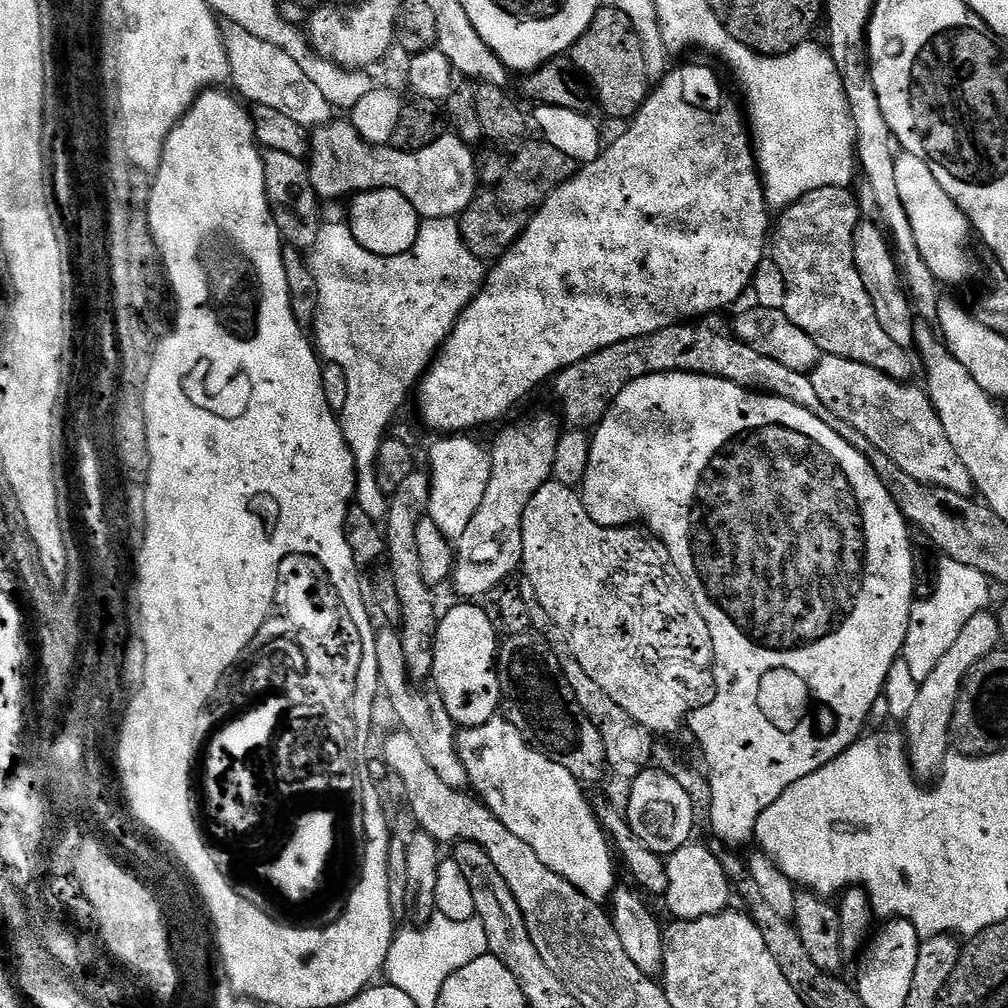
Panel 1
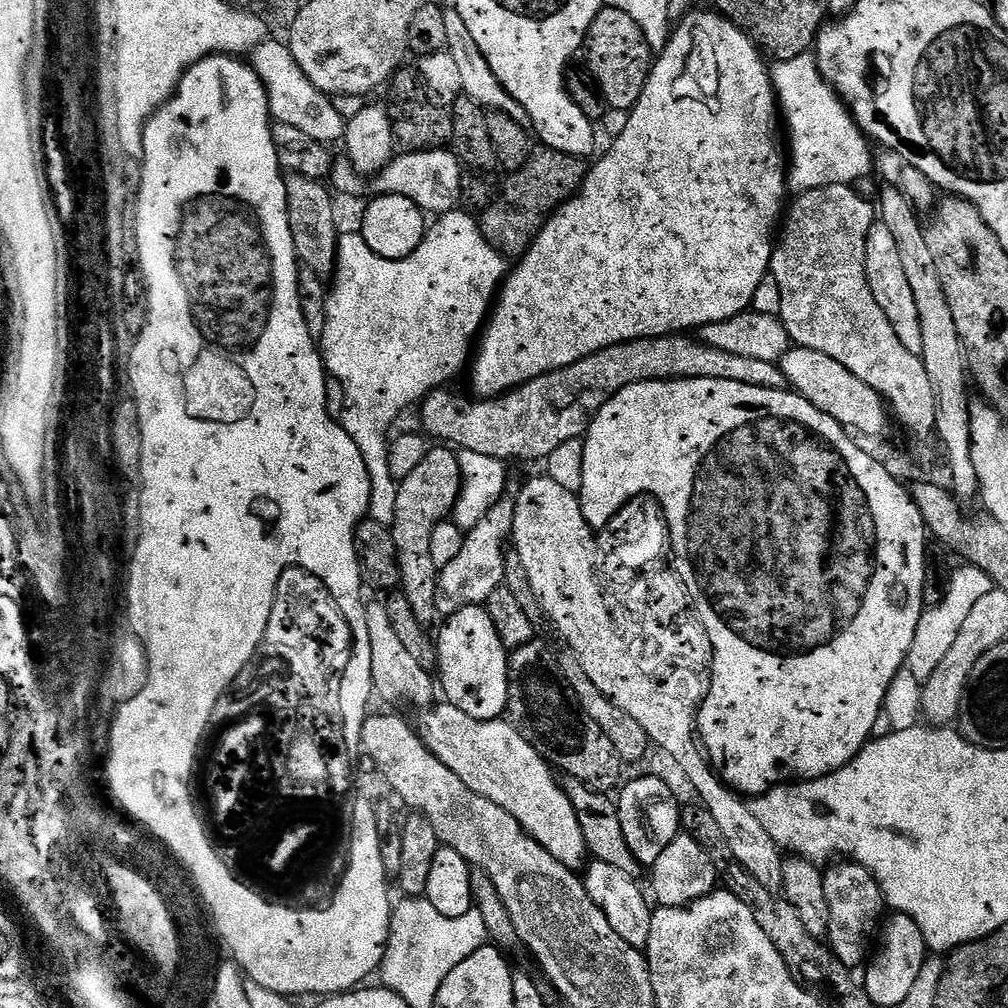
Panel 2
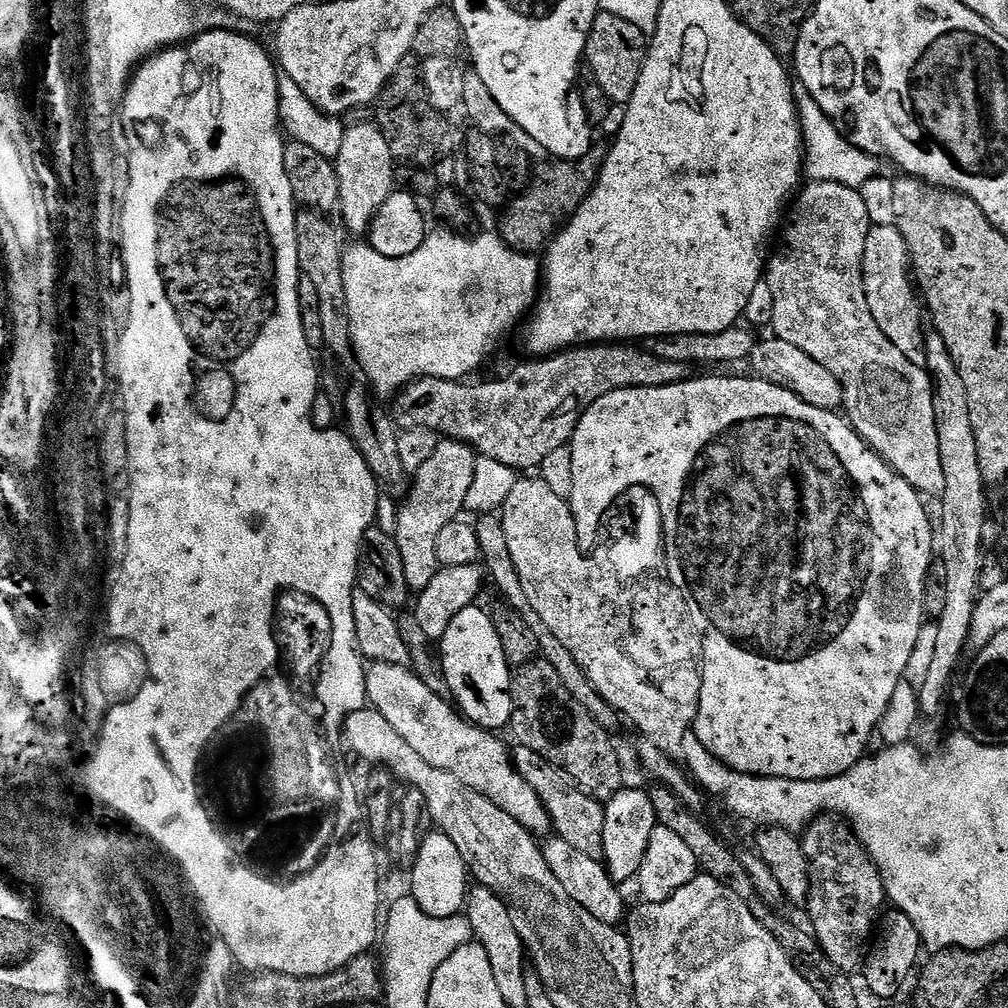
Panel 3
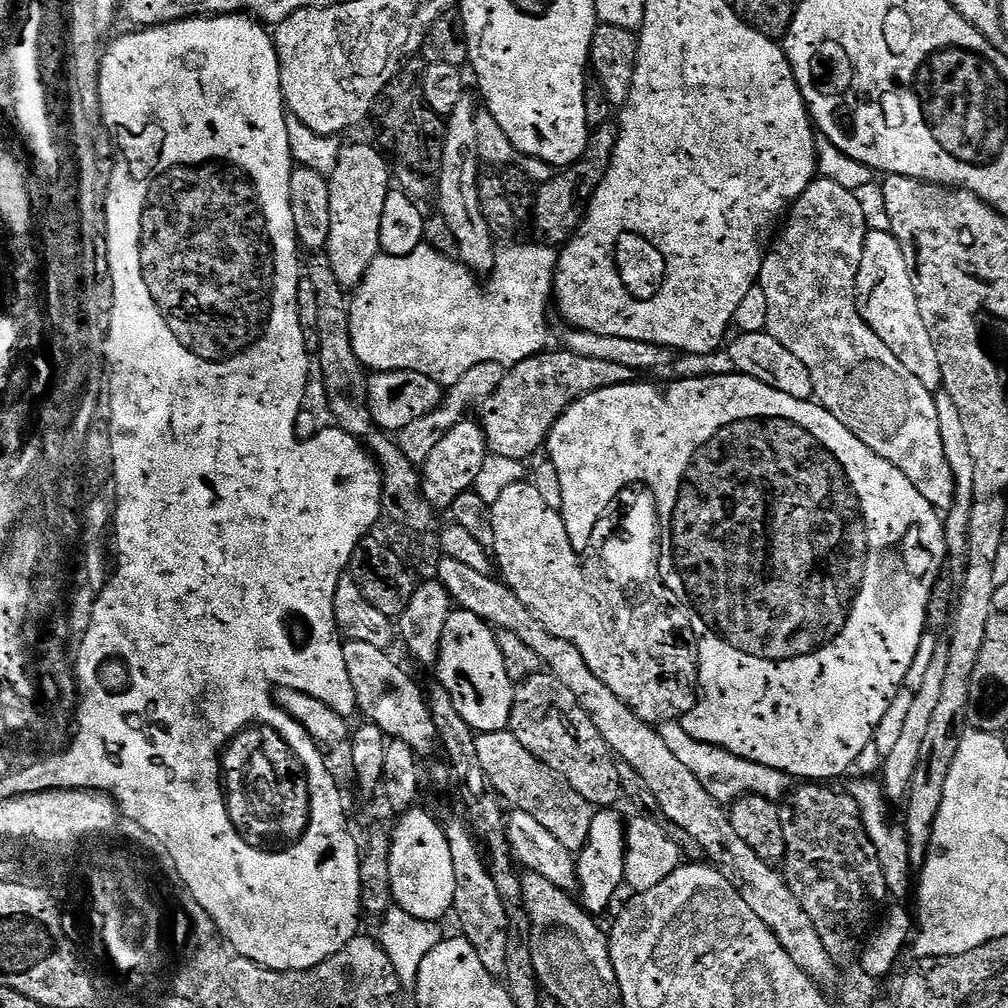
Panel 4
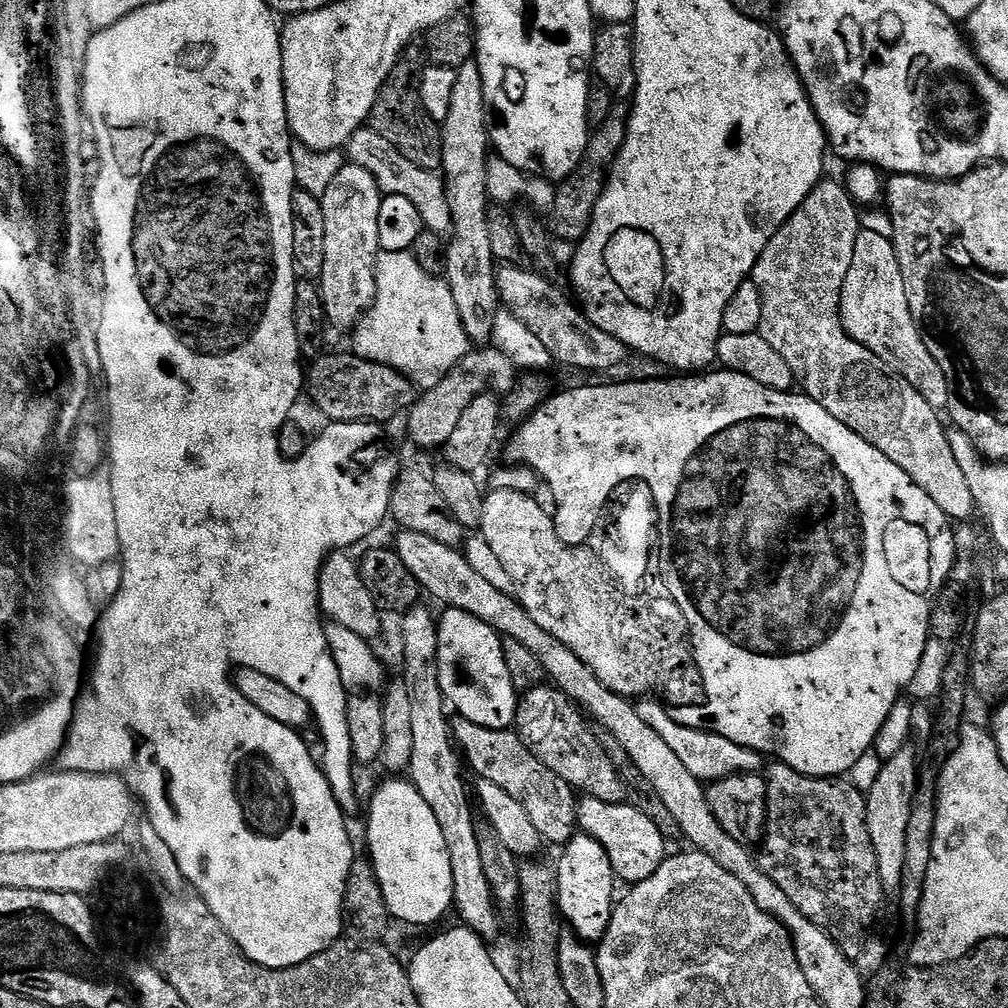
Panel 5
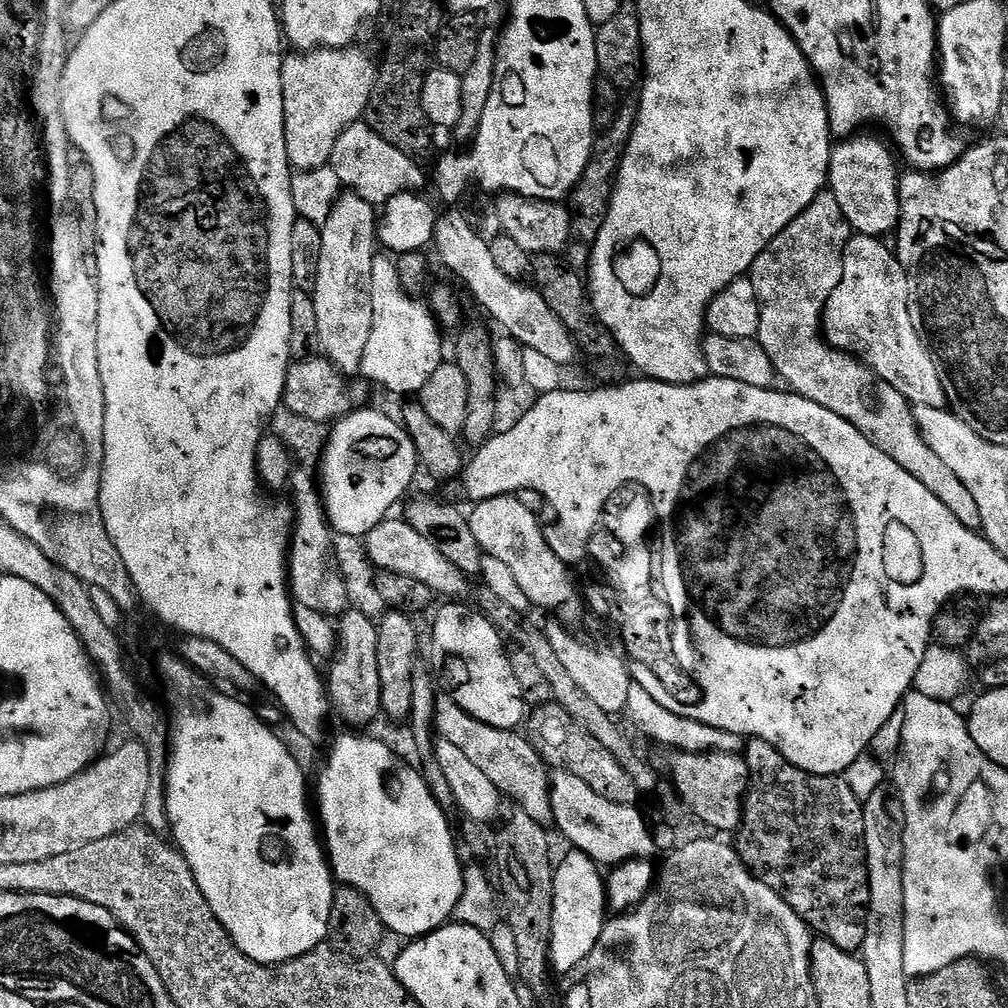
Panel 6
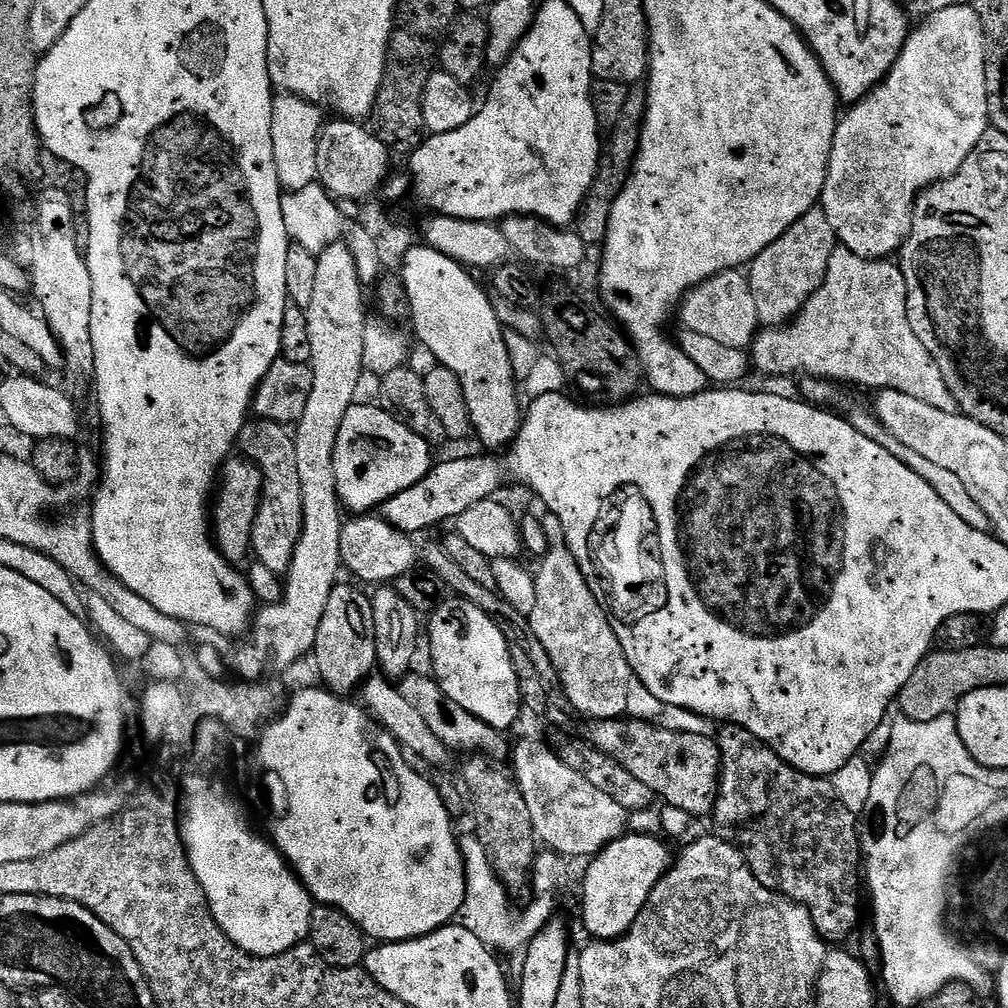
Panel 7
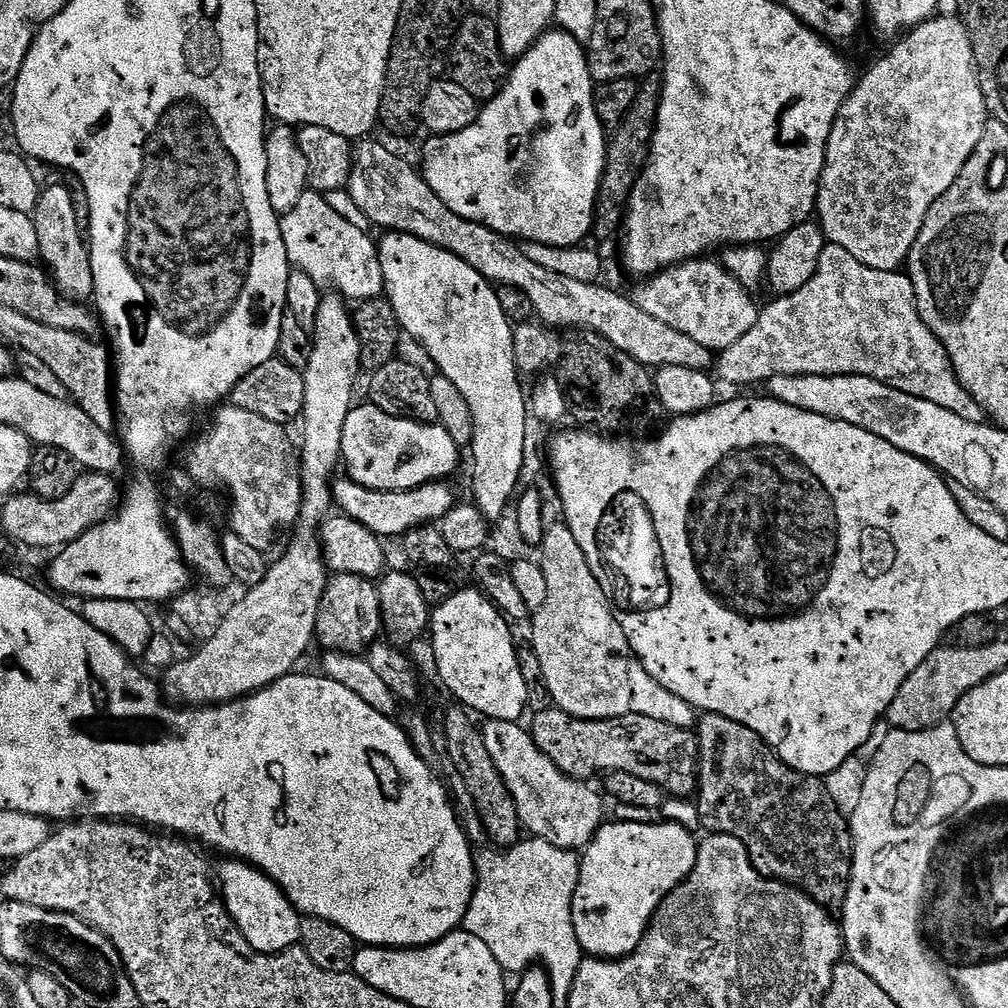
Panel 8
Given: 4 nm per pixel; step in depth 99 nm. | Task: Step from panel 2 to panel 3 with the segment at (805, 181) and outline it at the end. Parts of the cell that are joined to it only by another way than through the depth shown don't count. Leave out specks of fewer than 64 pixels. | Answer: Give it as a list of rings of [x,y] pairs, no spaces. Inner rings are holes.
[[[801,91],[796,96],[796,106],[800,113],[800,131],[804,134],[806,172],[807,175],[812,175],[813,181],[838,182],[847,188],[860,190],[863,189],[863,184],[868,184],[875,176],[883,174],[885,161],[879,156],[858,150],[858,146],[849,142],[837,130],[835,122],[824,113],[822,106],[814,102],[810,93]]]

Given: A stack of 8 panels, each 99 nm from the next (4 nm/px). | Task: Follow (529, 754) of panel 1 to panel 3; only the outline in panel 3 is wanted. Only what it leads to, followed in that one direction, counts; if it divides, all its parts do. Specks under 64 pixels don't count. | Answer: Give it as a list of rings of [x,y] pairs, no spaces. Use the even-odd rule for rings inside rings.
[[[369,663],[364,674],[364,681],[366,682],[368,704],[375,712],[382,714],[382,718],[386,718],[386,722],[390,722],[390,726],[394,726],[394,730],[398,730],[399,736],[420,757],[426,758],[426,762],[430,762],[430,766],[438,766],[438,770],[446,770],[446,774],[454,774],[454,778],[458,778],[458,782],[466,782],[466,786],[470,786],[478,794],[490,798],[490,802],[494,802],[502,810],[506,810],[506,814],[510,814],[510,818],[517,820],[528,832],[541,834],[540,832],[546,830],[548,832],[552,828],[551,819],[548,817],[547,810],[543,808],[538,794],[515,768],[510,748],[509,746],[507,748],[496,737],[499,735],[478,728],[475,724],[469,724],[447,699],[434,694],[404,664]]]

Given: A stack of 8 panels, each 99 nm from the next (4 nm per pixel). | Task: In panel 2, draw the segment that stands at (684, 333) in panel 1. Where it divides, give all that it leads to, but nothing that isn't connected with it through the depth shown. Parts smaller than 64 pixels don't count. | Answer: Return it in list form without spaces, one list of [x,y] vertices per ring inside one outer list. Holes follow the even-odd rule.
[[[673,334],[670,336],[647,336],[645,340],[631,340],[630,342],[622,342],[615,344],[609,348],[598,350],[594,354],[590,354],[586,358],[582,358],[578,362],[574,362],[565,368],[559,368],[553,372],[542,374],[538,378],[534,378],[528,384],[521,384],[519,388],[513,388],[511,392],[505,392],[503,396],[495,398],[484,398],[479,402],[480,404],[471,404],[468,400],[463,400],[460,396],[455,396],[454,393],[448,392],[449,390],[437,390],[428,393],[424,397],[422,403],[419,405],[420,411],[420,424],[429,432],[427,435],[433,441],[439,442],[444,446],[451,446],[453,449],[460,452],[473,452],[474,454],[486,454],[490,458],[498,458],[505,462],[511,460],[539,460],[543,461],[547,456],[553,454],[558,446],[562,446],[564,442],[571,440],[579,440],[583,437],[584,433],[588,430],[588,425],[592,422],[592,417],[596,415],[596,411],[603,406],[606,402],[610,402],[610,398],[614,398],[614,394],[618,394],[622,390],[626,390],[626,386],[634,386],[642,382],[650,382],[651,380],[701,380],[702,378],[714,378],[715,380],[725,380],[726,382],[742,382],[742,386],[758,386],[759,388],[784,388],[786,381],[780,372],[777,363],[771,364],[770,362],[762,362],[758,358],[741,358],[738,354],[726,354],[724,350],[714,350],[710,346],[700,343],[699,339],[692,338],[684,334]]]

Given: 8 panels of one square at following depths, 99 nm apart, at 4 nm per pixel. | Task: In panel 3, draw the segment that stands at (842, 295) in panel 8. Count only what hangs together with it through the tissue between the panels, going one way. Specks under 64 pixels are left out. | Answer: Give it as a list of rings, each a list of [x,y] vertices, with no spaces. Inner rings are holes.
[[[877,223],[869,228],[866,234],[864,251],[866,302],[870,302],[870,314],[874,314],[874,322],[882,326],[882,334],[886,334],[886,338],[890,338],[890,342],[894,342],[894,346],[898,346],[898,350],[902,350],[902,354],[906,354],[906,358],[914,362],[914,366],[924,368],[928,363],[928,355],[924,349],[926,320],[922,315],[922,304],[918,299],[913,277],[910,275],[908,247],[895,223],[887,223]]]

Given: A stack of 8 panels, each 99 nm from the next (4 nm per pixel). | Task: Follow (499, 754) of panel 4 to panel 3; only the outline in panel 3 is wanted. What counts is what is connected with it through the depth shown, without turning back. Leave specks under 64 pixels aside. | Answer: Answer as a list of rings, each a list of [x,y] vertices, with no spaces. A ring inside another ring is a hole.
[[[517,745],[512,752],[513,764],[522,778],[530,784],[538,794],[543,808],[547,810],[548,817],[552,822],[555,835],[577,851],[589,855],[598,861],[603,861],[604,847],[602,846],[602,833],[605,829],[605,810],[601,801],[586,795],[572,783],[568,775],[560,767],[554,766],[548,759],[535,754],[529,747]]]

